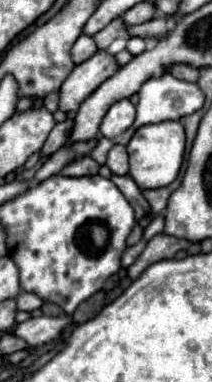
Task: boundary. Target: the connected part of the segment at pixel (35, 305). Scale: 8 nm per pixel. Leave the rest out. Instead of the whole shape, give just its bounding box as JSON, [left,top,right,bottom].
[17,293,45,311]

